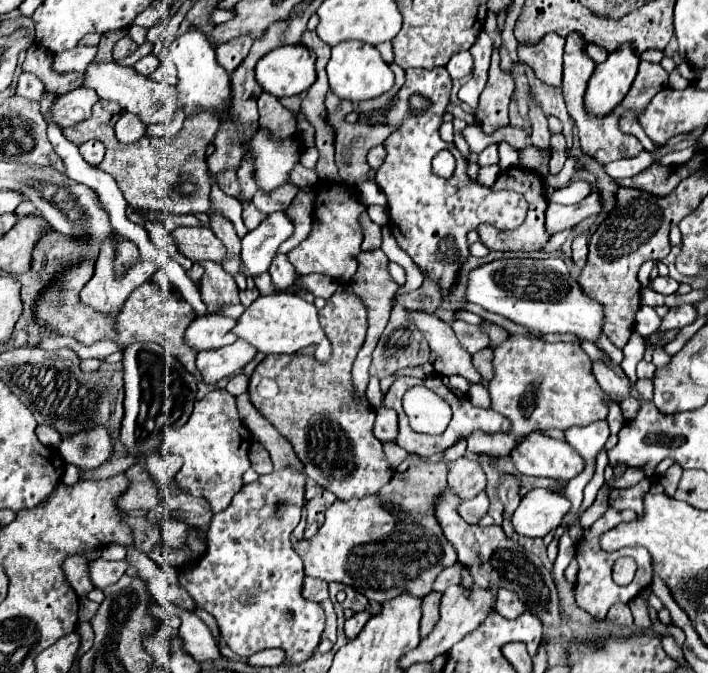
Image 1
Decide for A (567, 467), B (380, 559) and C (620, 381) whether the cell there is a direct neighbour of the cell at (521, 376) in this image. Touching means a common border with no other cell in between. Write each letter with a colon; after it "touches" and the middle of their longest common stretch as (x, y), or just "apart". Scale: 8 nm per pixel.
A: touches (524, 436)
B: touches (466, 445)
C: touches (599, 384)

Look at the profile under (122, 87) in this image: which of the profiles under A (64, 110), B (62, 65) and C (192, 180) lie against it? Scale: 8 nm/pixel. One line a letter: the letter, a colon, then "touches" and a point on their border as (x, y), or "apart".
A: touches (93, 89)
B: touches (87, 65)
C: touches (115, 102)

